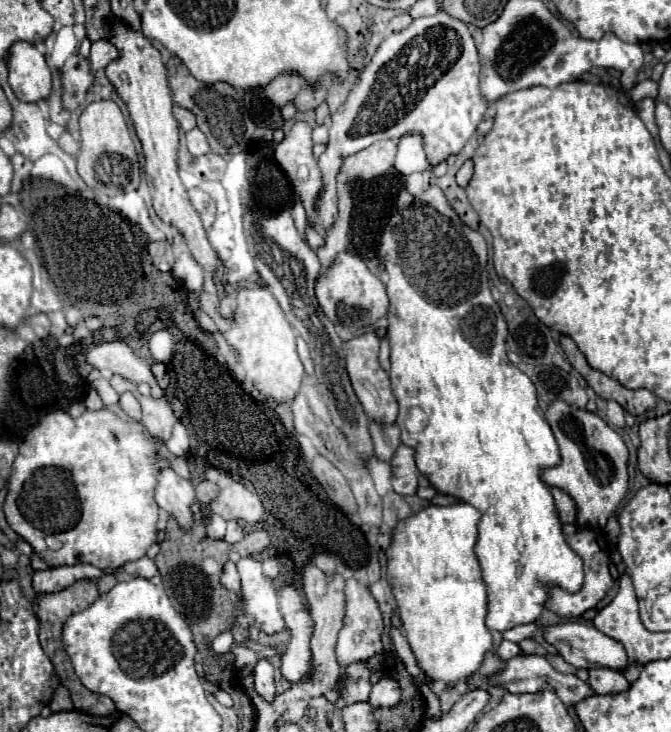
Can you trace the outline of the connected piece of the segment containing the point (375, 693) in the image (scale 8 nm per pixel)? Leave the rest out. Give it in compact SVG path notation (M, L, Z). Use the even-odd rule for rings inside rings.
M381 678L373 684L369 694L369 704L373 708L393 708L399 704L399 684L393 678Z

